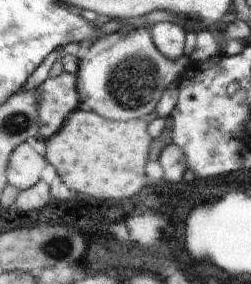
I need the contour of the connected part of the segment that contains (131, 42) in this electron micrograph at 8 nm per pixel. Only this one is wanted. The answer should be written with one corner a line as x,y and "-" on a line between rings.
149,27
132,28
124,34
108,34
106,38
100,38
91,45
79,60
78,70
75,73
77,91
81,92
81,102
84,106
88,106
88,110
112,121
128,122
148,116
155,110
164,90
177,81
191,64
191,60
185,55
177,60
165,58
157,50

